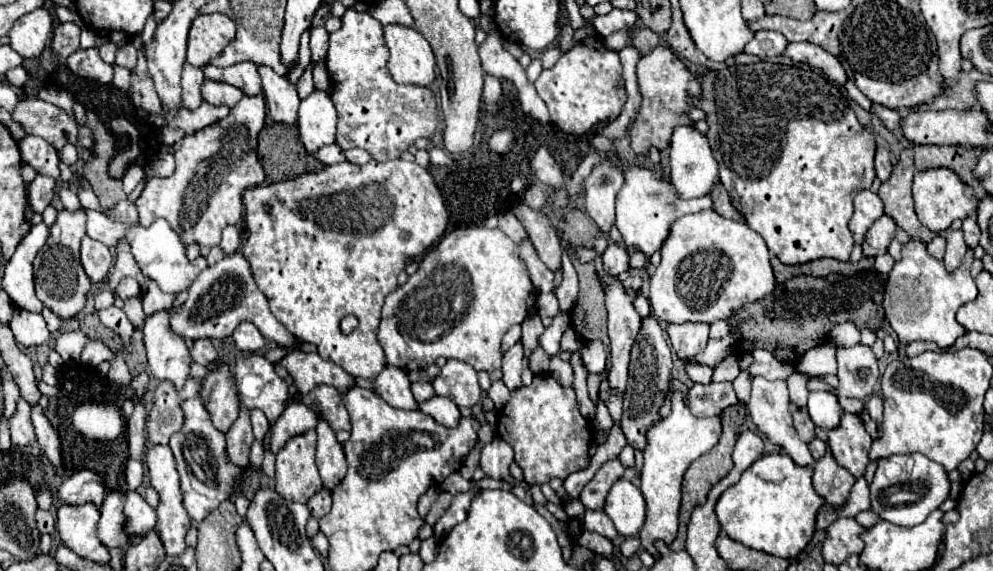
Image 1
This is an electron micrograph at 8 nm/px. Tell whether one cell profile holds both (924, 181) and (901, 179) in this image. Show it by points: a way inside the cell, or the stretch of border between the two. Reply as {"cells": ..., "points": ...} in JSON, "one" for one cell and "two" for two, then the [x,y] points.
{"cells":"two","points":[[916,170],[912,184],[914,210],[919,221],[936,234]]}

